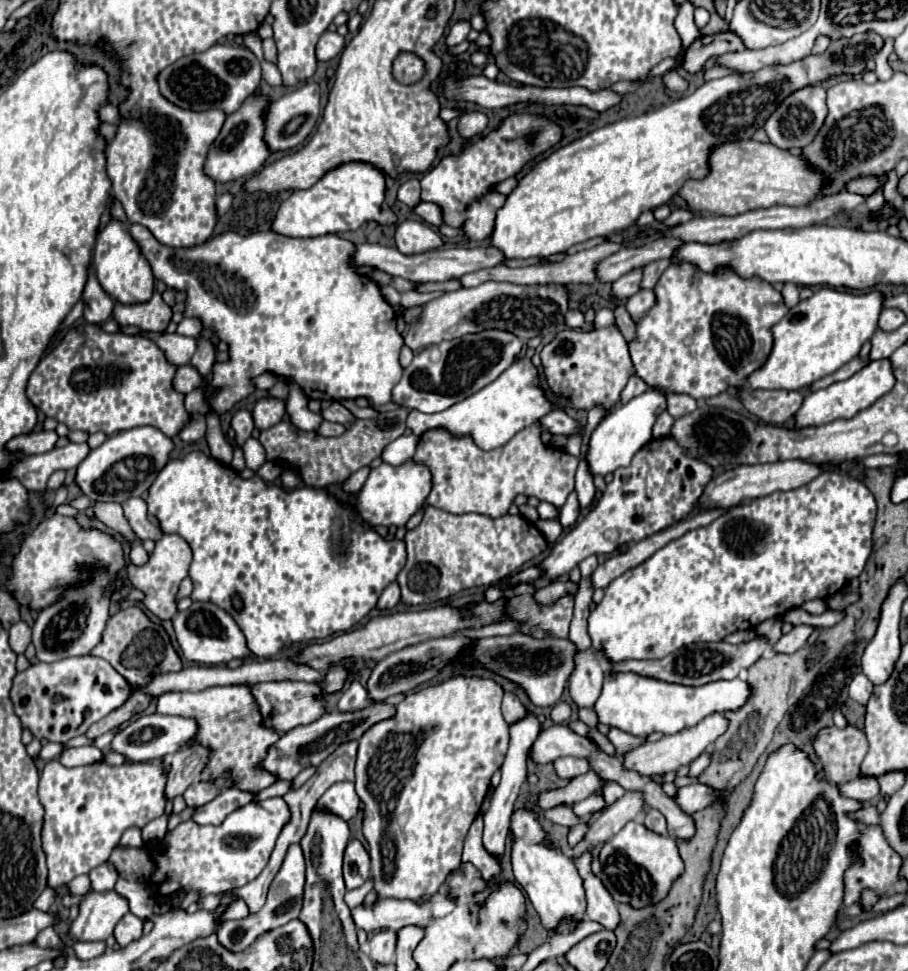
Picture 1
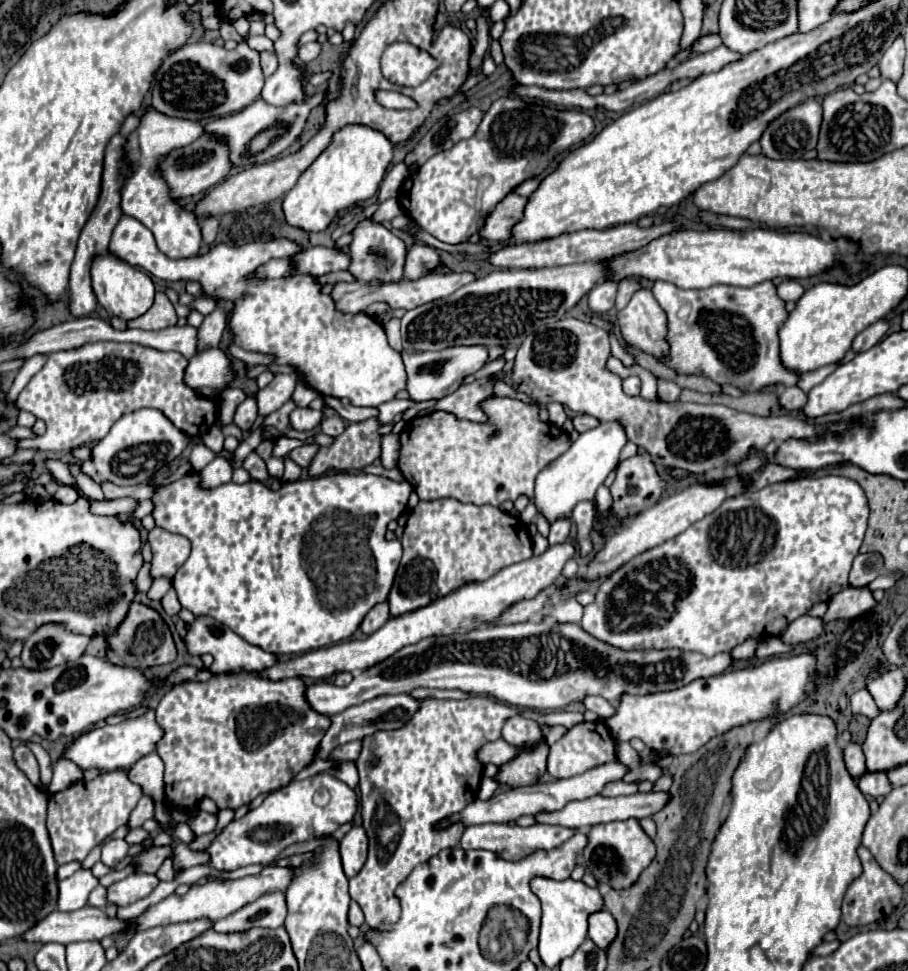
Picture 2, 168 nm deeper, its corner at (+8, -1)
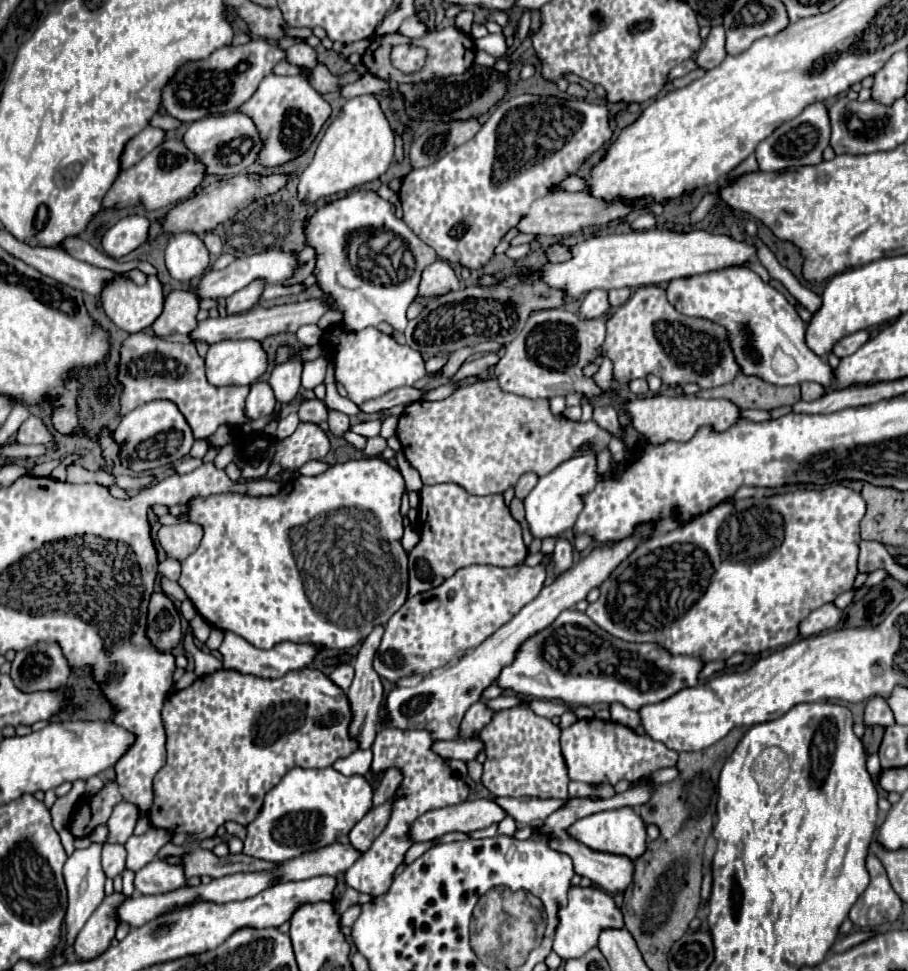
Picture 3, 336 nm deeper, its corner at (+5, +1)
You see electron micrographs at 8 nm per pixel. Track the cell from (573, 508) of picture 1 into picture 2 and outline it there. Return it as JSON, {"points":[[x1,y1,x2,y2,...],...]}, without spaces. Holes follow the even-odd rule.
{"points":[[564,517,564,519,556,519,556,521,550,525,550,535,548,535,550,545,566,541,566,539,570,537,570,527,572,527,572,523,570,523,568,517]]}

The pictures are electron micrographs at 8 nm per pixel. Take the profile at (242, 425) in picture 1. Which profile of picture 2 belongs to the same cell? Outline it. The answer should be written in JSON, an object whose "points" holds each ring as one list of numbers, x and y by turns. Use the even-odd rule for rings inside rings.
{"points":[[246,397,244,403,238,405,236,413,234,413,234,425,238,425,242,429,242,433,248,433,254,425,258,417,258,407,256,407,256,399,254,397]]}

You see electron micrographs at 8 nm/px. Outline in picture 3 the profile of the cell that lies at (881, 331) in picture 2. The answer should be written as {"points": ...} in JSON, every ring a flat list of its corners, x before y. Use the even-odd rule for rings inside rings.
{"points":[[867,331,851,333,851,335,843,337,843,339,839,339,839,341,833,345,831,353,835,353,839,359,841,359,841,357,847,357,847,355,855,353,863,343,867,343,867,339,869,339,869,333,867,333]]}

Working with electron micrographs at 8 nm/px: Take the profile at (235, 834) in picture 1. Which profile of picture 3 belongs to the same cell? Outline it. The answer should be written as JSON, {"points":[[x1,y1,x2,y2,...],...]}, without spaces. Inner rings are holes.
{"points":[[293,767,281,783,265,797,263,811,255,821,247,825,245,855,283,863,323,849,337,841,341,835,349,835,357,821,363,819,373,807,373,785,363,775,343,775,333,767,325,769,301,769]]}

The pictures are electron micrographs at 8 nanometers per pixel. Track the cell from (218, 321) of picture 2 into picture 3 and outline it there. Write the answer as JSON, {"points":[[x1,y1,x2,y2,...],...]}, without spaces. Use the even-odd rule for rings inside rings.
{"points":[[255,279,247,287,235,291,231,297,227,297,227,313,235,315,235,313,241,313,241,311,247,311,247,309,255,307,261,301,263,289,265,289,265,281]]}

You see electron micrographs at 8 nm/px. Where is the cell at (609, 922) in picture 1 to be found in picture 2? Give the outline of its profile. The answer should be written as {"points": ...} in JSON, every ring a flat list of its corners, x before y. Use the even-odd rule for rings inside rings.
{"points":[[600,909,588,917,588,937,600,949,606,949,608,943,612,943,616,937,616,921,606,909]]}

